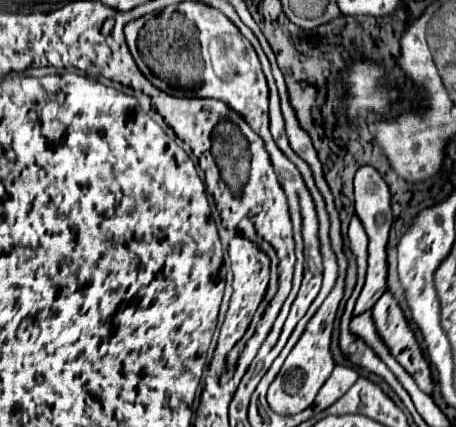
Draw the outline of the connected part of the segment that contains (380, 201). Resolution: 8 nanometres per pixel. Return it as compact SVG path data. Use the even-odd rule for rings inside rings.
M360 167L354 177L354 195L356 195L356 215L368 235L368 273L364 289L356 301L354 315L360 315L374 307L374 303L384 295L384 273L388 273L386 263L386 243L388 243L388 231L392 225L392 209L390 209L390 191L386 181L380 177L380 173L374 167Z

